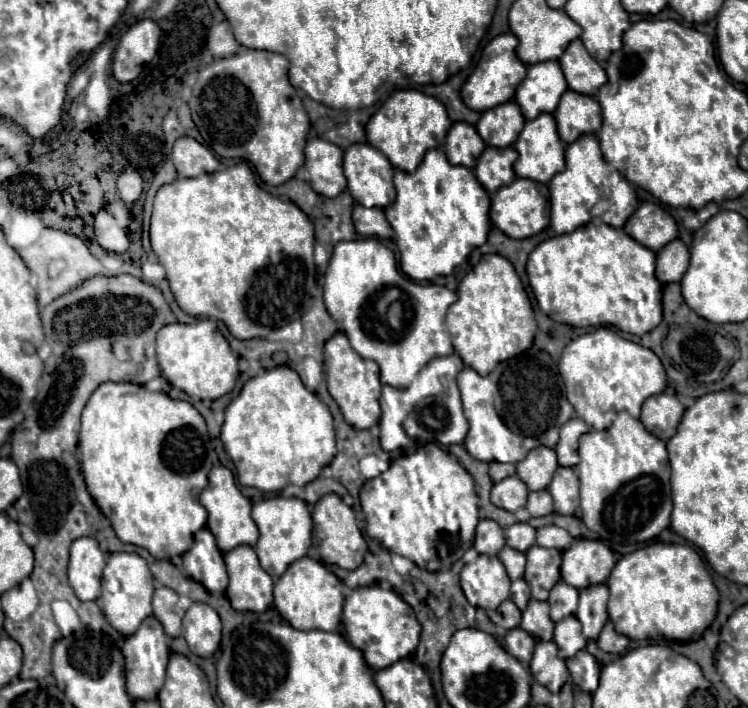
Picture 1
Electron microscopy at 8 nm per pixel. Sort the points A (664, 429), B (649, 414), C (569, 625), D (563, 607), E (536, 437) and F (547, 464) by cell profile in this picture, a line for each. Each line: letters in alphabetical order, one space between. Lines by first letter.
A B
C
D
E
F

